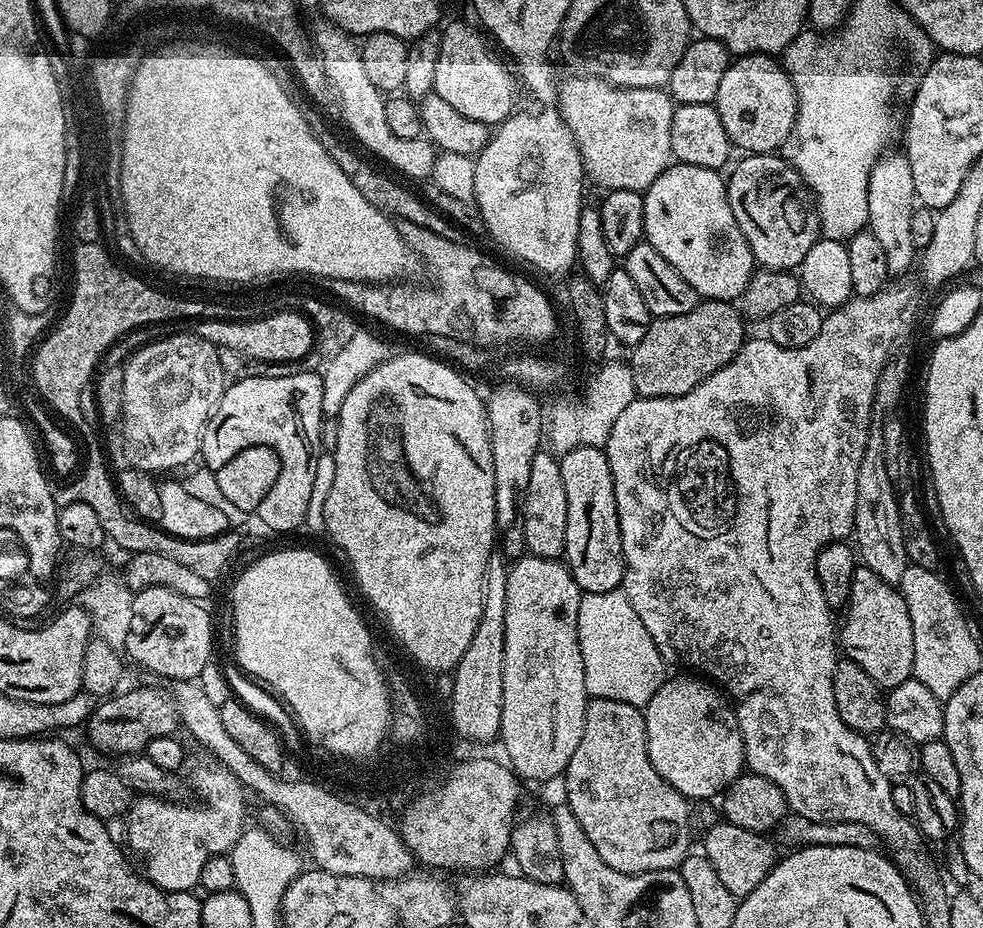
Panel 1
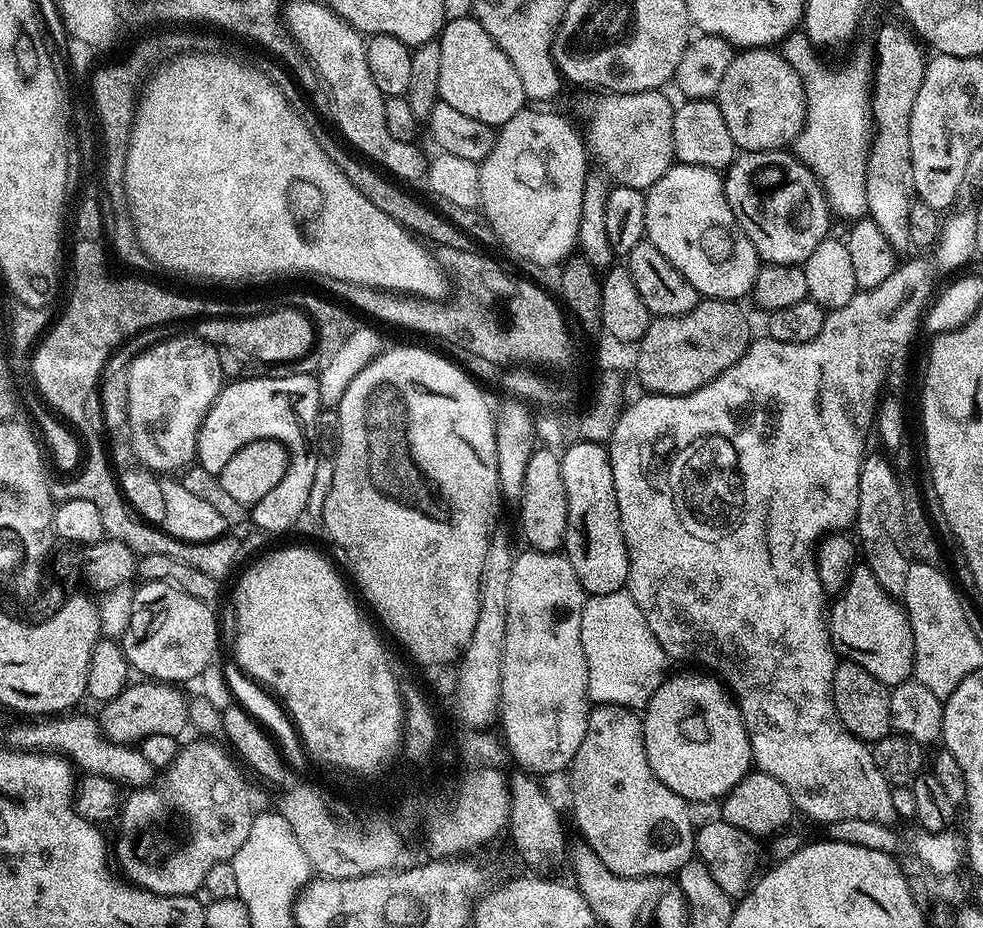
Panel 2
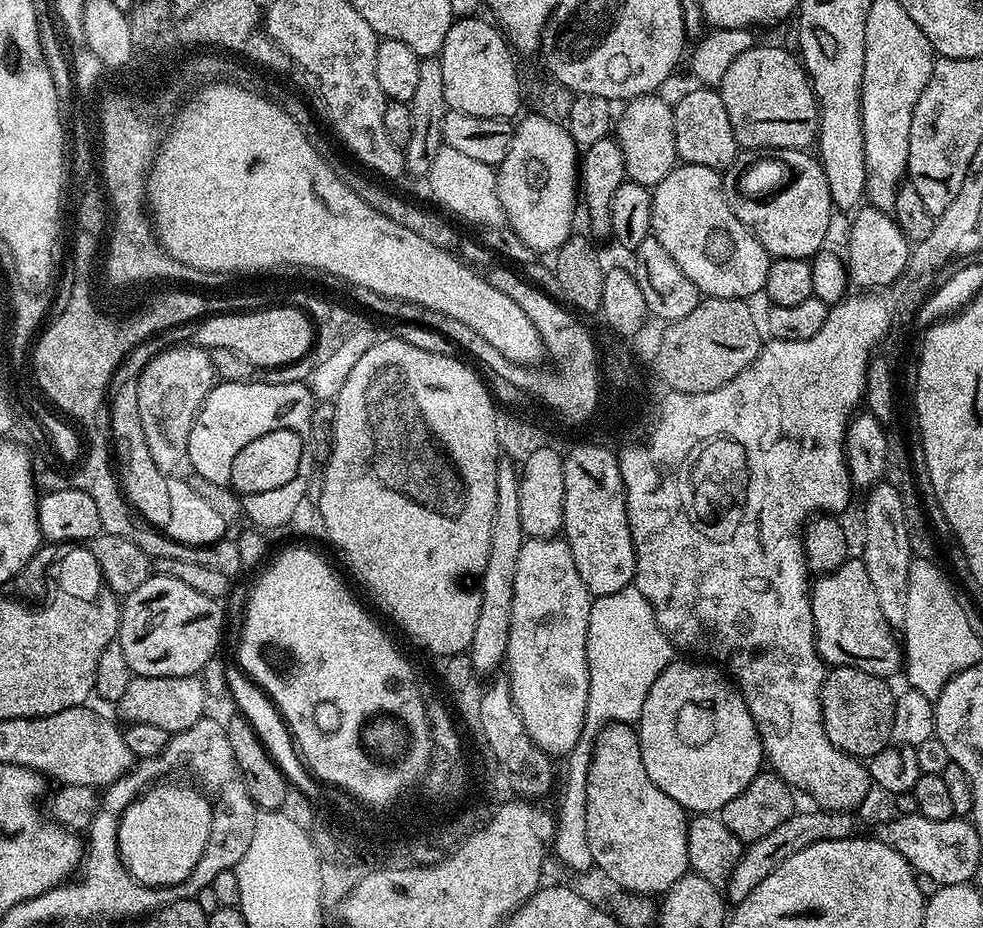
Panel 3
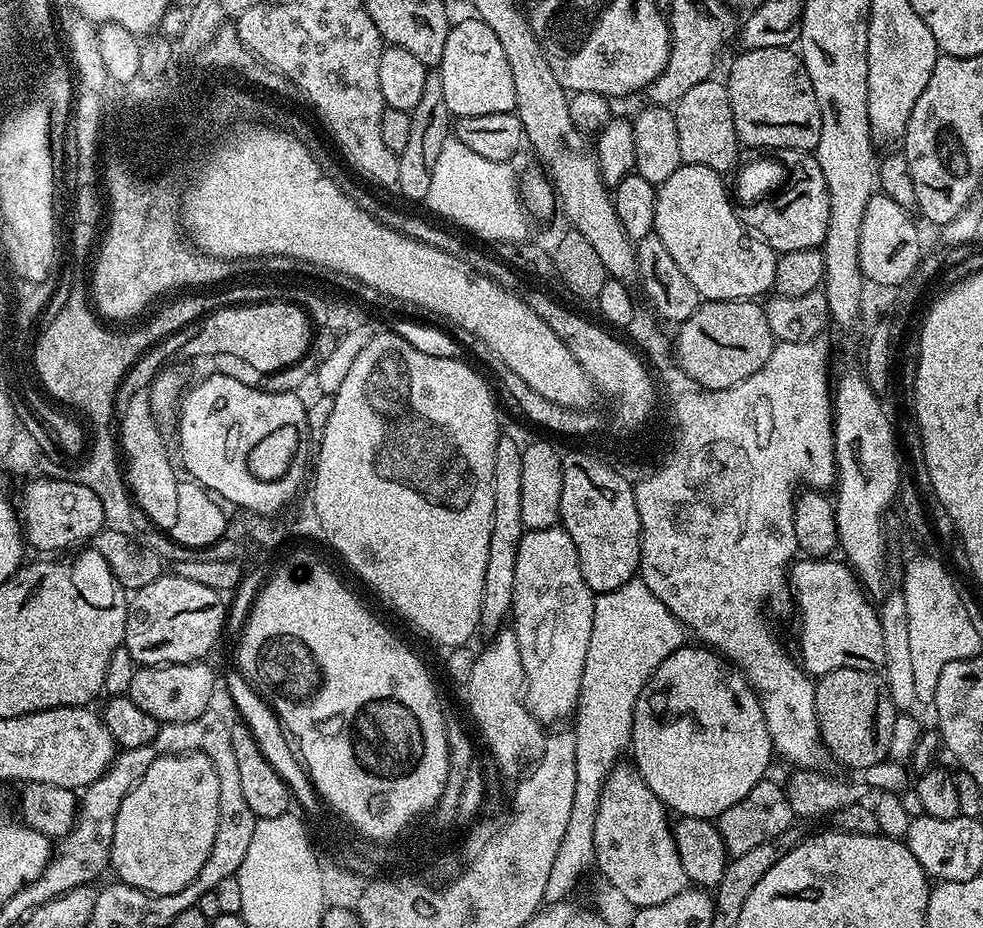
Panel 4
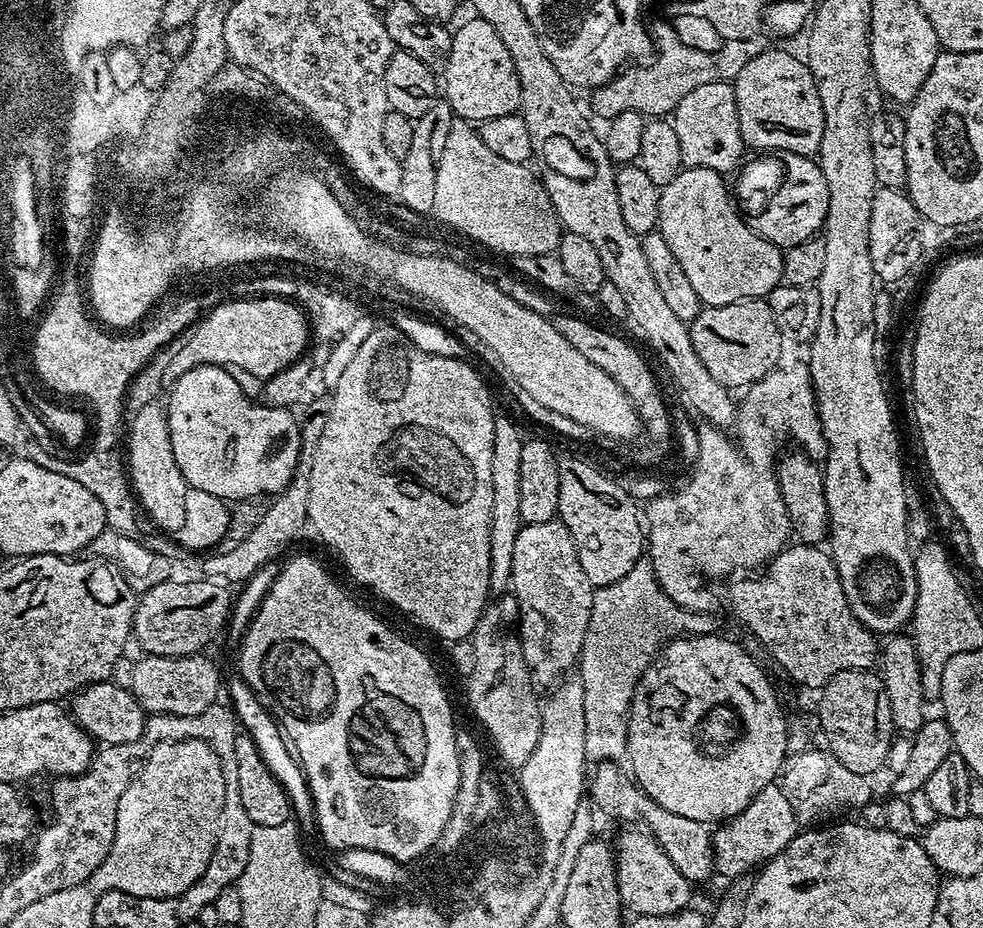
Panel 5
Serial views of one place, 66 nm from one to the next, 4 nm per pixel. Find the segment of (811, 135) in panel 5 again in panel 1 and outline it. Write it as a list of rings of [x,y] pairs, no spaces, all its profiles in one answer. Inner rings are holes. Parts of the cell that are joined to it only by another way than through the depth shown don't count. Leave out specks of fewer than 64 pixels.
[[[753,54],[733,59],[718,82],[714,107],[718,118],[722,118],[722,127],[726,130],[733,149],[744,154],[775,153],[792,132],[796,121],[796,93],[792,90],[792,79],[788,77],[783,63],[768,54]]]

